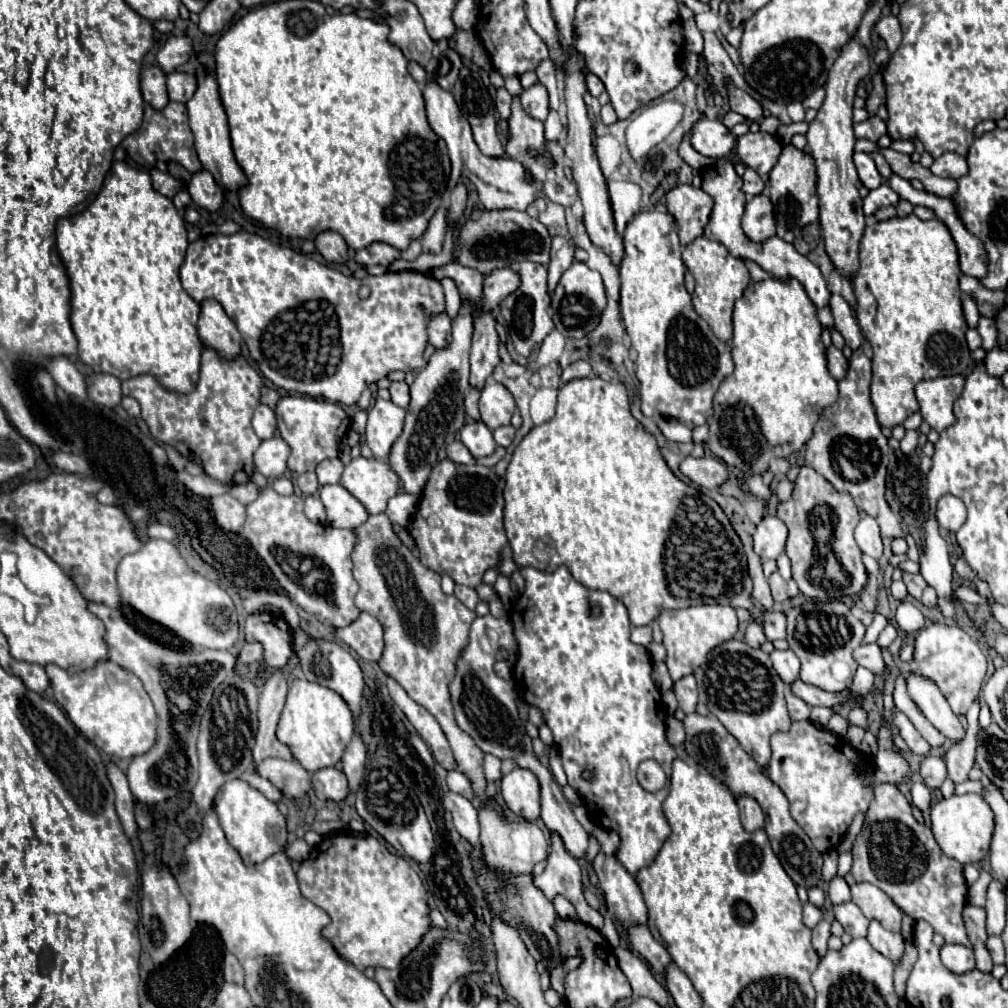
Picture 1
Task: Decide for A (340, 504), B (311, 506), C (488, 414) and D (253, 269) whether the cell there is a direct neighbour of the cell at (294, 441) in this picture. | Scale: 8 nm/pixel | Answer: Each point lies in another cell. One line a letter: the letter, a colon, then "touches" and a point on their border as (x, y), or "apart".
A: apart
B: apart
C: apart
D: touches (315, 398)

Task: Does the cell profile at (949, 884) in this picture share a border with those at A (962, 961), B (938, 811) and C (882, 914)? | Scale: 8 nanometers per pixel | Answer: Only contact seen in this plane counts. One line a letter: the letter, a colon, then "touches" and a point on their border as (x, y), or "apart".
A: touches (960, 944)
B: touches (941, 848)
C: touches (885, 893)

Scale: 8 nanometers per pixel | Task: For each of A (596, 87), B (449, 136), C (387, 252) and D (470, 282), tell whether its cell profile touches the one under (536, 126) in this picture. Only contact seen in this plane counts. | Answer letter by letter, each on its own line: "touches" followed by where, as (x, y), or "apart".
A: apart
B: touches (519, 161)
C: apart
D: apart

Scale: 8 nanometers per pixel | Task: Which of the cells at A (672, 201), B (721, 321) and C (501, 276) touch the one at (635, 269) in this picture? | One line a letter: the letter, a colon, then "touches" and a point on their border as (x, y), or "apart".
A: touches (676, 224)
B: touches (706, 322)
C: apart

